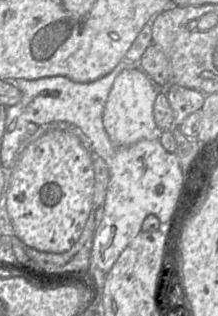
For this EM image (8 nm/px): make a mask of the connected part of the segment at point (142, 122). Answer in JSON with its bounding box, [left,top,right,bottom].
[103,67,163,146]

